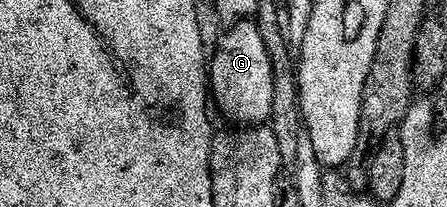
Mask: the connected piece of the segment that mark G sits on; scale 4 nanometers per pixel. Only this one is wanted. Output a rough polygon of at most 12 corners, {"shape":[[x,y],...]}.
{"shape":[[255,21],[225,33],[209,67],[226,117],[267,123],[273,64]]}

